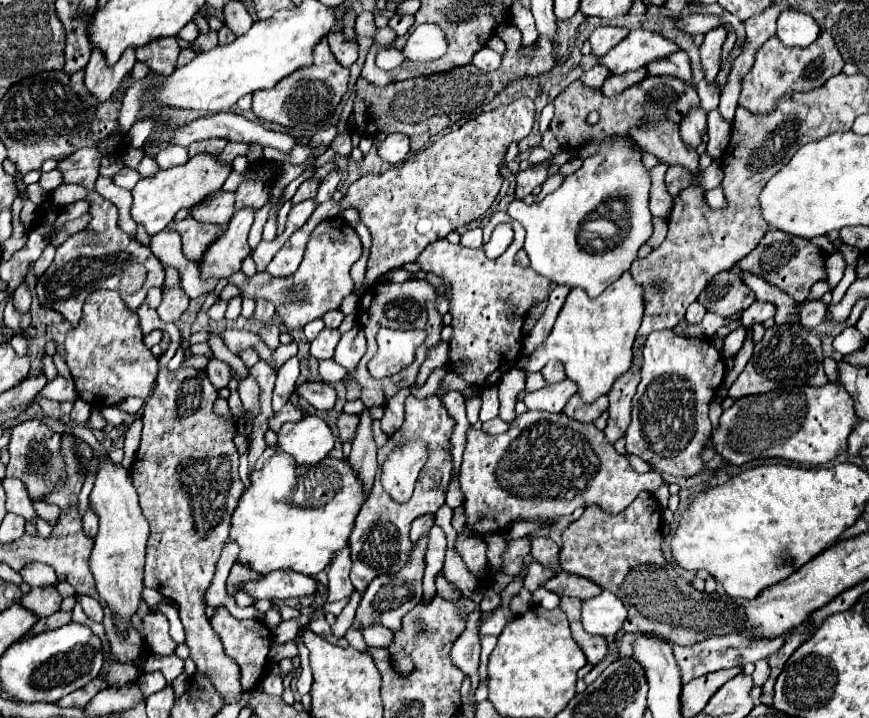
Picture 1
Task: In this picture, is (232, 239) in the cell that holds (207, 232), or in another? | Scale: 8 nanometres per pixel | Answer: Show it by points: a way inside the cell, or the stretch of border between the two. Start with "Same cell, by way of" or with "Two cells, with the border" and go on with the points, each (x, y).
Two cells, with the border (198, 264), (203, 254), (228, 230), (229, 222)

